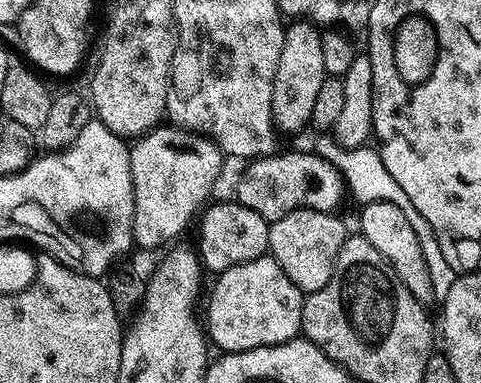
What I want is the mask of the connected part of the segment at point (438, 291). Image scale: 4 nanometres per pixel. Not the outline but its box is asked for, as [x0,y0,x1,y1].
[315,134,459,302]

